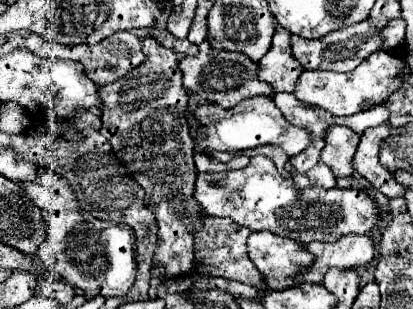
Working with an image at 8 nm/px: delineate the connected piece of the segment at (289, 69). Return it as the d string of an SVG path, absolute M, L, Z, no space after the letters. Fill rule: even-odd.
M276 25L276 33L272 37L272 47L264 55L264 59L258 63L258 79L272 85L274 93L294 93L296 81L304 67L296 63L290 47L290 31L284 31L284 27Z

